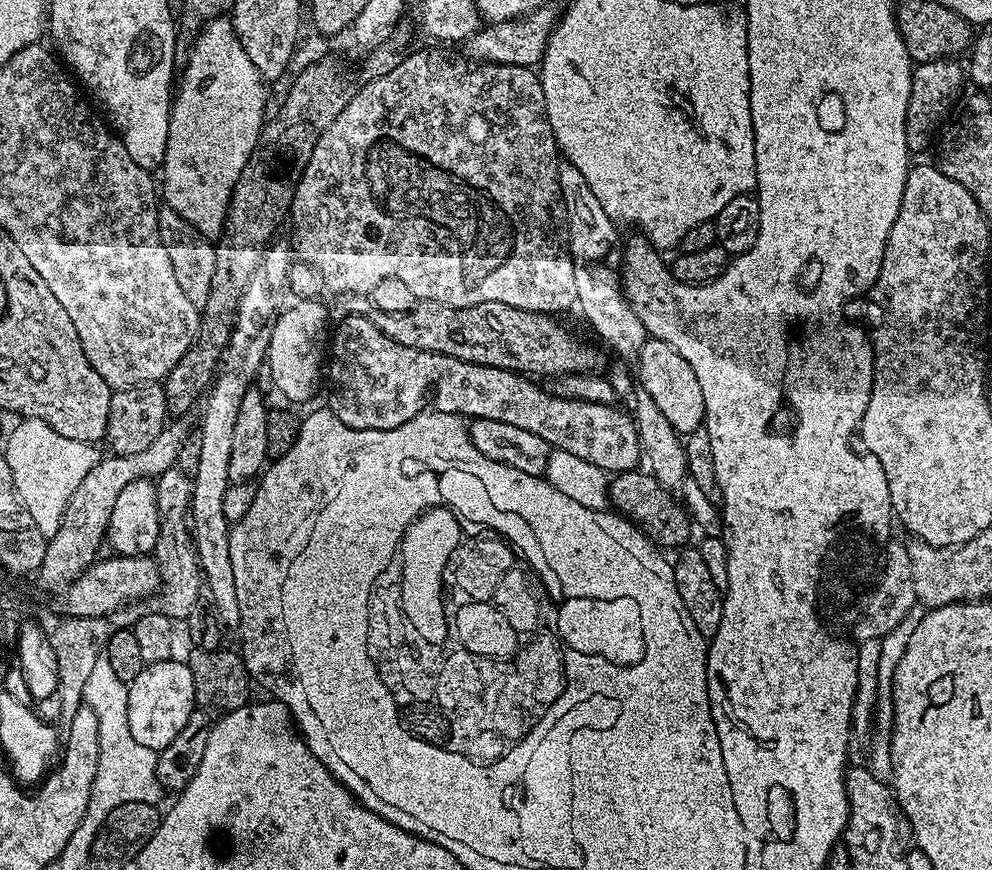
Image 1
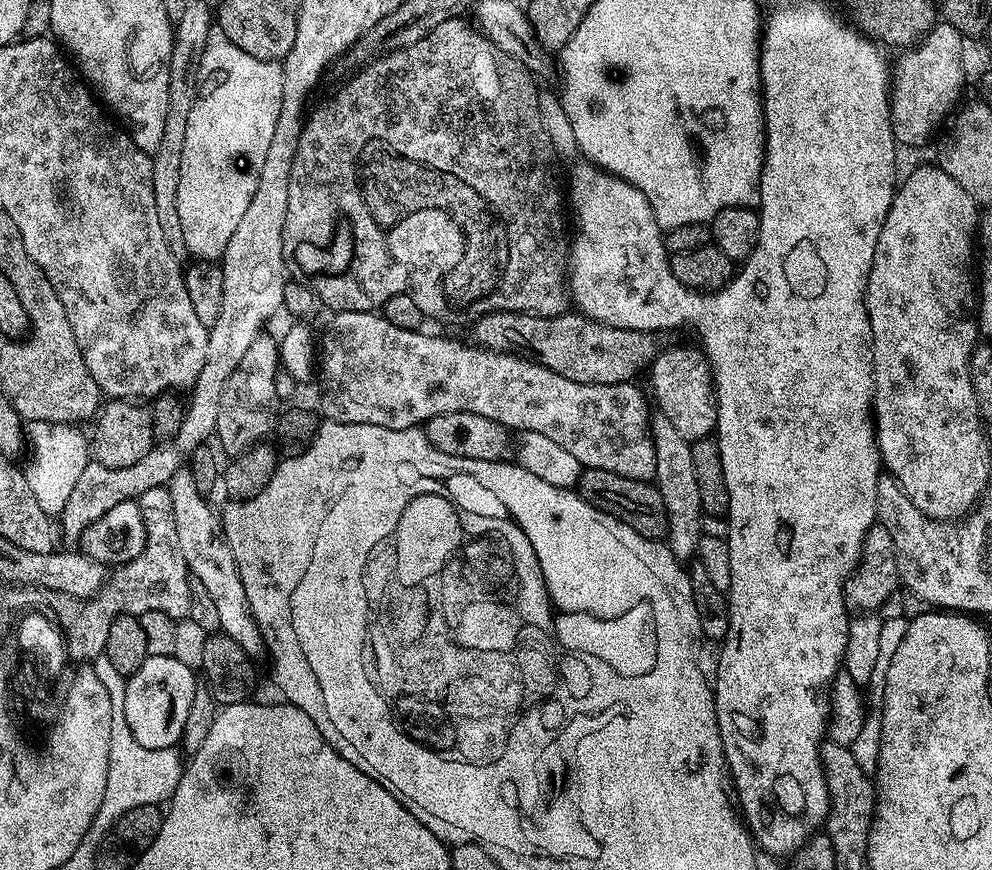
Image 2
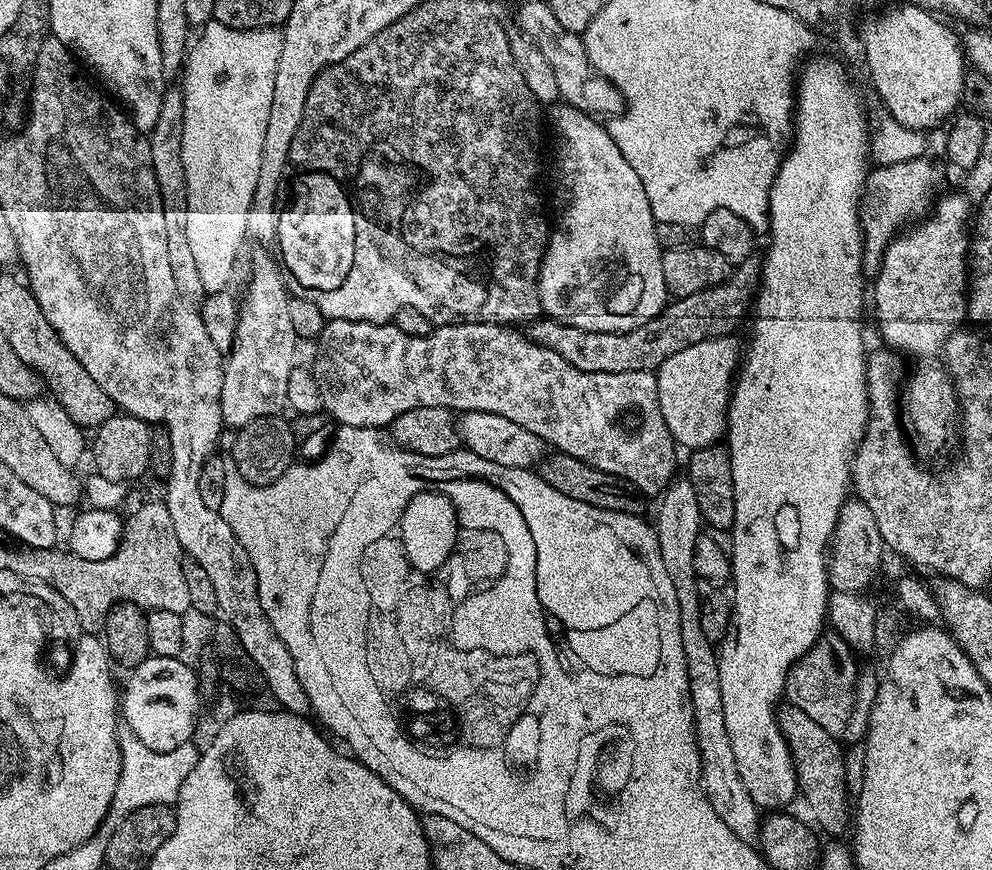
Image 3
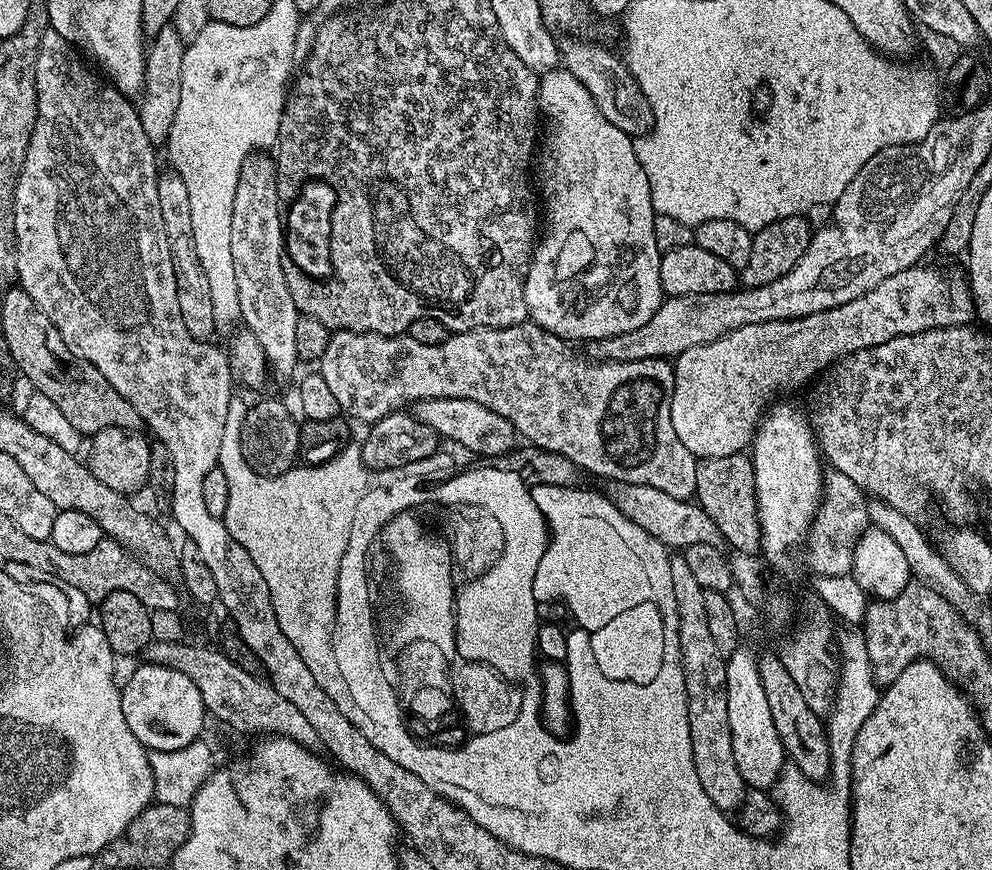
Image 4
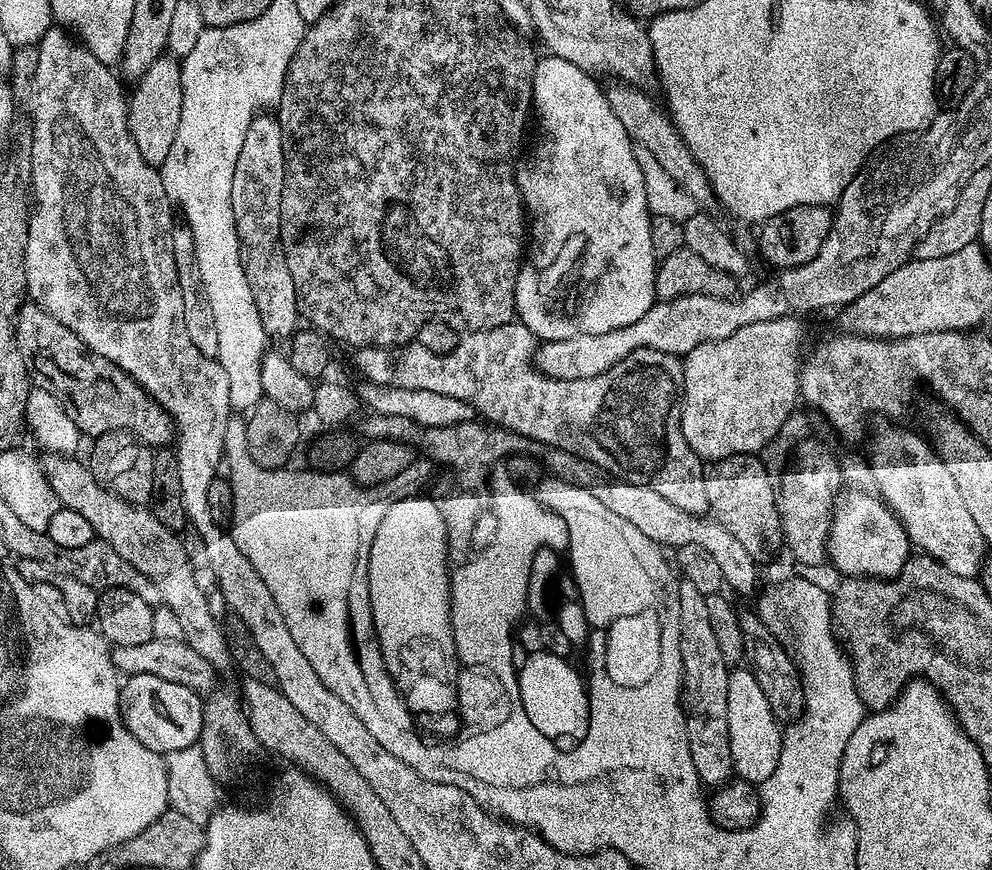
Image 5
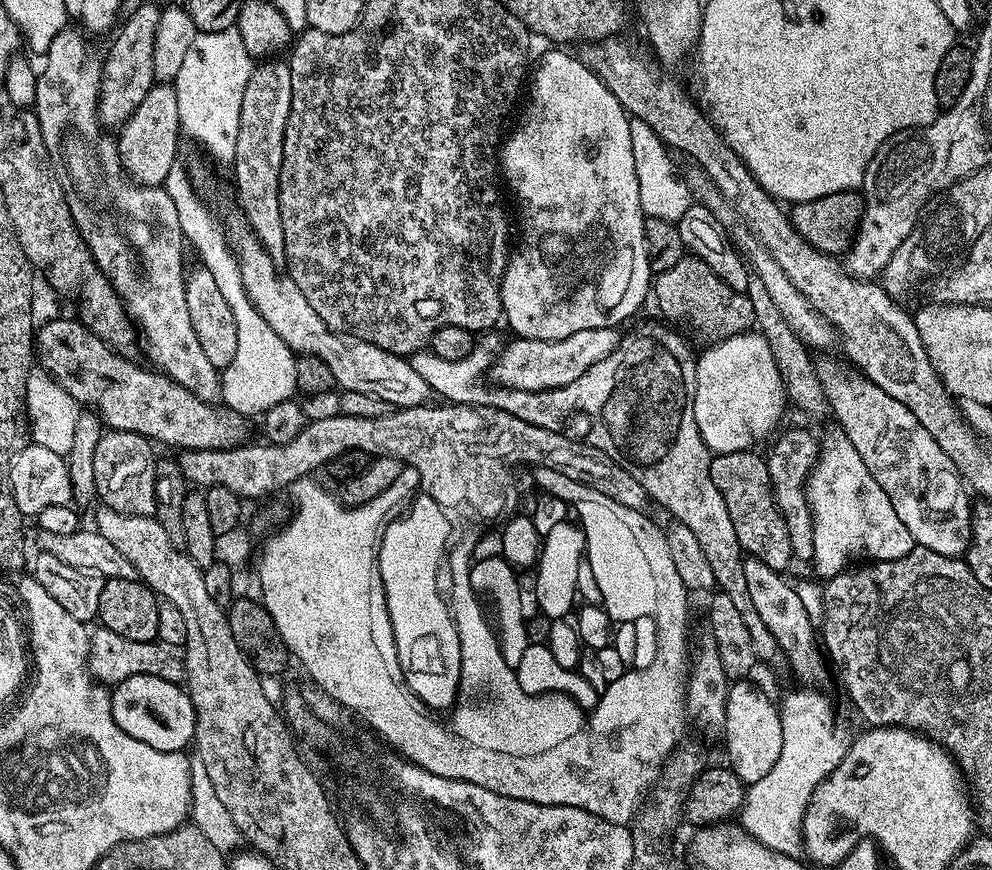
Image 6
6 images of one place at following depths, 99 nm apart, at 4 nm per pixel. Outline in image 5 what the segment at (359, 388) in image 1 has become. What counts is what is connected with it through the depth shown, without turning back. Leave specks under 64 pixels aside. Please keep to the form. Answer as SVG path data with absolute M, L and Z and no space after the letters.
M515 323L503 324L502 326L494 326L490 330L482 330L481 332L469 332L461 339L460 345L454 350L450 350L450 354L430 354L430 350L424 349L421 344L399 344L397 348L362 348L355 354L356 368L365 377L367 383L378 384L382 388L405 388L406 390L430 390L434 394L446 394L449 398L458 398L462 402L466 402L472 407L473 413L485 416L485 421L491 422L498 428L509 428L512 432L517 432L520 436L530 438L537 445L547 446L549 448L561 448L570 454L578 454L578 458L586 458L590 462L594 462L598 466L602 466L602 470L606 470L610 474L614 474L622 480L629 480L638 486L650 486L650 490L655 490L657 494L662 494L662 498L668 499L674 506L678 506L678 510L686 510L690 514L705 515L709 511L708 499L706 498L706 482L704 474L706 471L705 461L701 460L698 453L690 447L686 442L686 438L680 432L680 410L682 403L682 389L684 386L684 366L681 357L671 356L670 354L662 354L662 350L650 350L643 348L642 350L634 350L634 354L630 354L630 358L622 358L622 362L618 362L618 366L610 366L610 370L606 370L606 374L598 374L594 378L578 378L577 380L555 380L550 378L539 370L534 370L534 348L533 345L524 344L530 340L529 333L524 330L516 332L517 325Z

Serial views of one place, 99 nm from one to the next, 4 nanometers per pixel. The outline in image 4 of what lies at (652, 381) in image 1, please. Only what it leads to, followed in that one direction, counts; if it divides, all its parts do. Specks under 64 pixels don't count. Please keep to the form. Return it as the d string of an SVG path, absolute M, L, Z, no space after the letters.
M913 266L902 270L898 274L894 274L890 278L886 278L886 282L878 282L878 286L874 286L874 290L854 298L854 302L846 302L837 308L827 308L809 316L795 316L793 320L775 320L774 322L758 322L750 326L742 326L738 330L727 332L725 336L718 338L714 342L706 342L702 346L694 346L690 350L686 350L681 356L675 357L674 367L676 373L674 374L674 394L670 402L670 422L674 422L674 434L678 434L678 442L682 442L682 446L686 446L686 450L690 450L690 454L694 454L697 458L703 458L704 460L713 460L714 458L722 458L730 454L744 452L751 445L756 429L760 427L760 422L764 419L770 405L779 397L776 396L779 392L790 391L795 384L802 383L807 376L812 376L815 372L822 371L824 367L827 369L829 366L835 365L836 361L845 354L866 350L870 346L878 346L882 342L890 342L890 338L909 336L910 334L918 334L926 330L934 330L935 328L958 328L971 325L974 320L974 299L969 281L963 275L960 275L961 277L947 276L946 273L939 272L936 268L924 267Z

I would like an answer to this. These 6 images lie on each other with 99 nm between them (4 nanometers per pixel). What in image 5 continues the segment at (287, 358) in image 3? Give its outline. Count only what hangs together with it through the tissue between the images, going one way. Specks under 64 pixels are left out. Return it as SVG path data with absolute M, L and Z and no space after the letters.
M257 114L253 116L250 126L246 130L246 138L242 138L242 150L238 150L238 162L234 166L234 182L230 186L230 202L234 210L234 226L240 243L240 257L242 258L242 270L246 270L246 282L250 282L250 294L254 294L254 306L258 306L258 318L262 318L262 326L267 330L269 337L291 337L297 331L298 309L296 307L296 291L294 290L294 278L290 278L290 266L286 266L284 247L280 241L280 203L282 202L282 186L284 185L284 151L282 150L282 130L279 119L275 115Z

